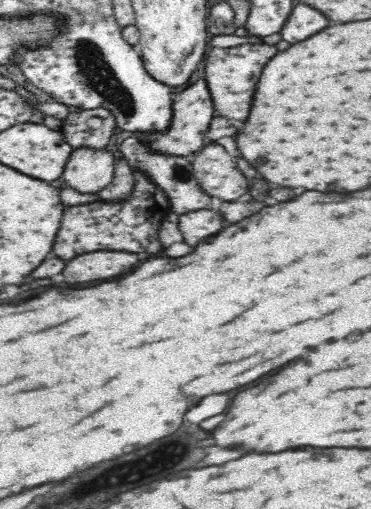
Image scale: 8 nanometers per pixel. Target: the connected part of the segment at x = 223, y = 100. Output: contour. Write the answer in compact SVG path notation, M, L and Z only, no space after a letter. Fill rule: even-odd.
M246 43L238 45L238 47L210 49L204 65L204 81L208 86L210 97L214 101L214 109L218 115L236 119L236 121L246 121L250 107L252 107L252 99L254 99L254 91L256 91L260 73L264 69L264 65L278 51L280 51L278 45L270 47L270 45L262 45L262 43L258 43L258 45Z

